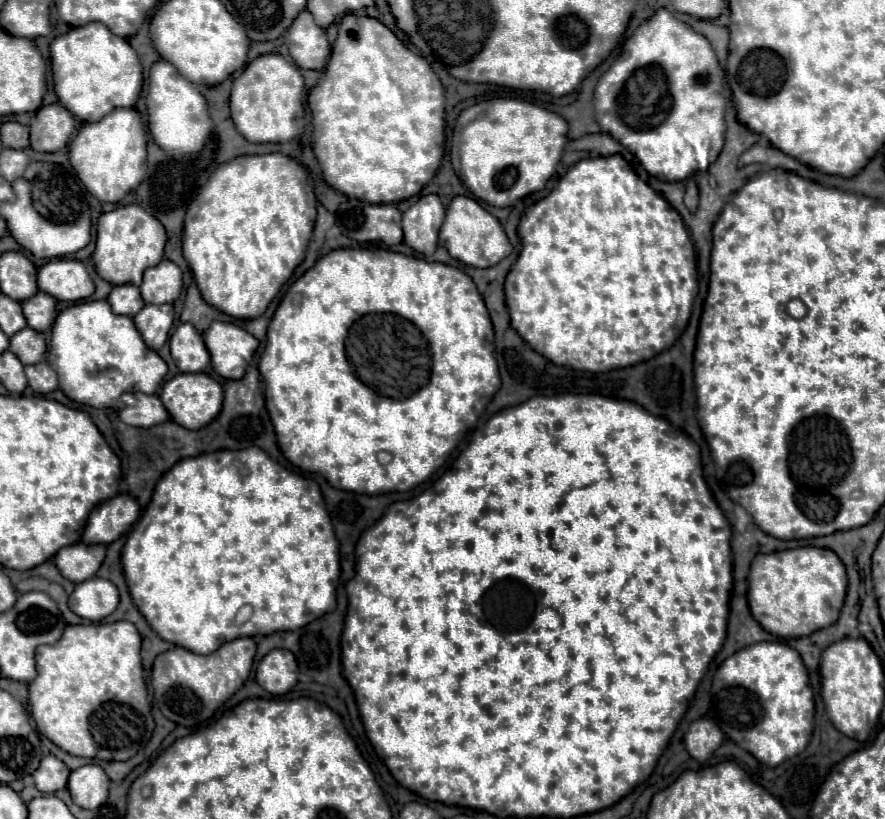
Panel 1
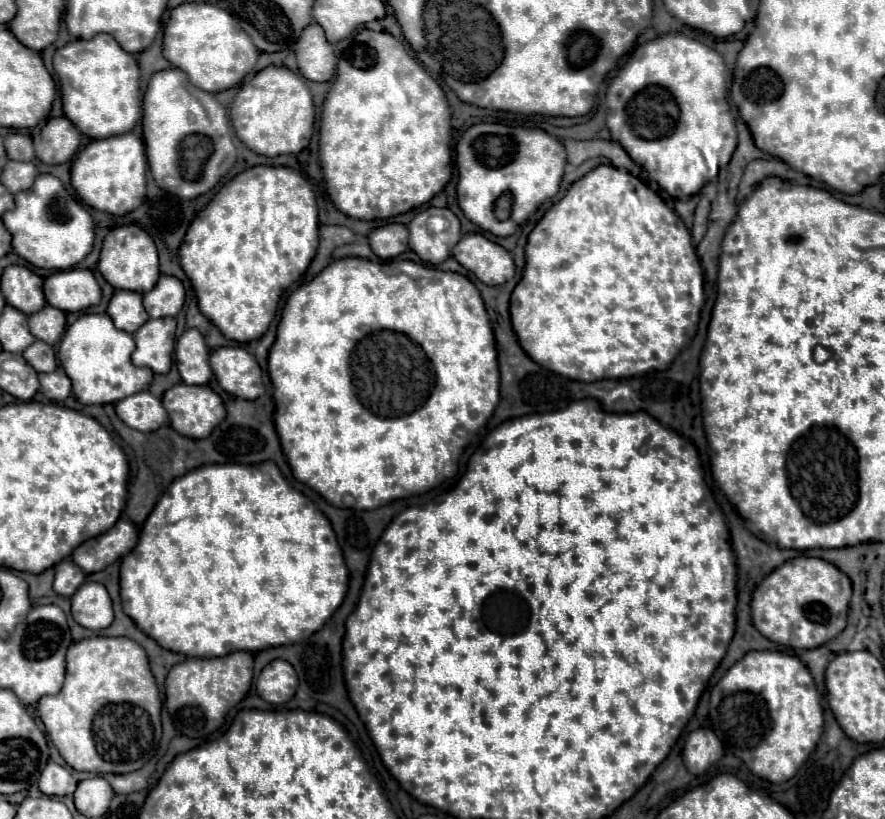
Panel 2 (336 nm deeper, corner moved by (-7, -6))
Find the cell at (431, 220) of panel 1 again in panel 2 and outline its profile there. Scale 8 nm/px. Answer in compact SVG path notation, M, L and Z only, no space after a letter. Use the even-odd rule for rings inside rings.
M427 208L409 224L409 248L427 264L441 264L461 240L457 216L449 208Z

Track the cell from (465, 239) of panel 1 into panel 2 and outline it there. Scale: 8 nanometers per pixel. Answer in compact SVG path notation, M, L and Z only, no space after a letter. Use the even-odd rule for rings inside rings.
M465 234L455 246L453 258L487 286L499 286L515 274L511 254L481 234Z

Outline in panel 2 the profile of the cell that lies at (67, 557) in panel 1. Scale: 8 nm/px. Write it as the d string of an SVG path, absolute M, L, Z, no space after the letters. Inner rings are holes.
M63 560L61 564L57 564L55 568L55 582L53 582L53 590L61 596L71 596L75 594L75 590L85 582L85 574L71 562L71 560Z

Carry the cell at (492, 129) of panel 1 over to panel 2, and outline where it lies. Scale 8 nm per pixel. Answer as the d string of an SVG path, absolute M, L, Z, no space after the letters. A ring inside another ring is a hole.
M475 124L465 130L455 148L459 172L457 202L463 214L481 230L505 238L515 234L529 216L559 192L565 148L543 130L511 128L503 124Z

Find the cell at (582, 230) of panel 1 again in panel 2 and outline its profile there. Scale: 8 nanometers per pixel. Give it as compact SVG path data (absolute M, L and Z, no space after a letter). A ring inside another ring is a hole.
M603 164L603 166L597 166L595 170L591 170L589 174L585 174L583 178L579 178L577 182L573 182L571 184L571 188L567 190L567 194L563 196L563 200L561 202L557 202L557 204L553 204L547 212L545 212L545 216L539 220L539 224L533 228L533 232L529 234L529 240L527 240L527 248L525 248L525 272L523 272L523 278L519 280L519 284L515 286L515 290L513 290L513 294L511 294L511 324L513 324L513 330L515 330L515 334L517 334L517 340L519 340L519 344L521 344L521 348L537 362L537 364L541 364L543 368L547 368L547 370L551 370L551 372L555 372L555 374L559 374L559 376L565 376L565 378L571 378L571 380L581 380L581 382L595 382L595 380L603 380L603 378L633 378L633 376L639 376L639 374L647 374L647 372L651 372L651 370L667 370L667 366L671 366L671 362L677 358L677 354L681 352L681 348L683 346L687 346L691 344L693 338L697 332L697 326L700 321L700 312L704 308L704 306L714 306L714 305L706 305L706 294L704 289L704 271L702 270L699 258L697 258L696 249L693 245L691 234L689 234L689 230L685 228L685 224L683 224L683 220L673 212L673 210L669 210L667 206L665 206L665 202L647 186L647 184L643 184L639 178L635 178L635 176L631 176L627 170L619 170L619 168L615 168L615 166L607 166L607 164Z

